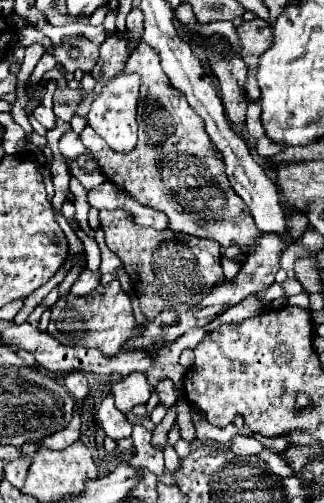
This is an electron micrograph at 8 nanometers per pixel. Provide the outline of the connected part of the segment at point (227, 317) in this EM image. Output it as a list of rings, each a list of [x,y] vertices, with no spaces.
[[[249,295],[246,299],[237,305],[228,308],[222,315],[210,322],[205,331],[212,331],[214,327],[222,324],[239,323],[244,319],[254,317],[261,312],[262,304],[255,298],[255,296]]]

